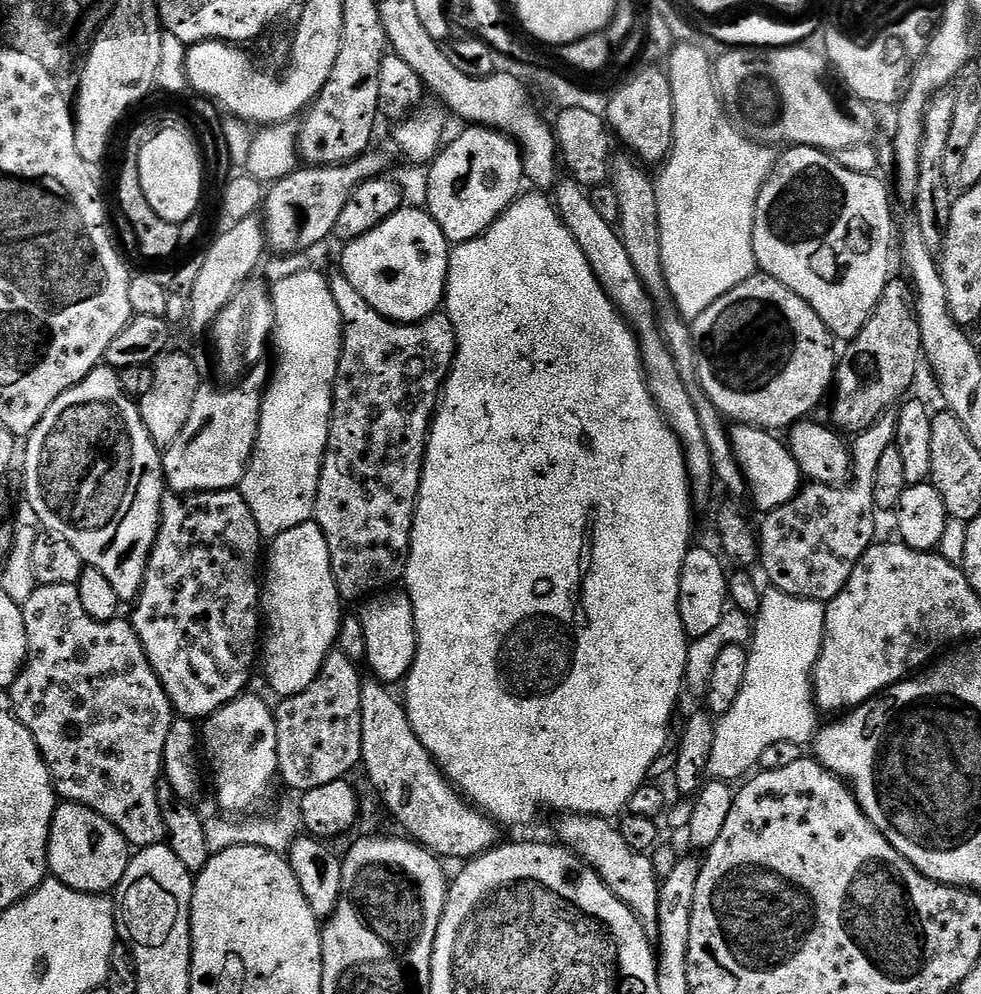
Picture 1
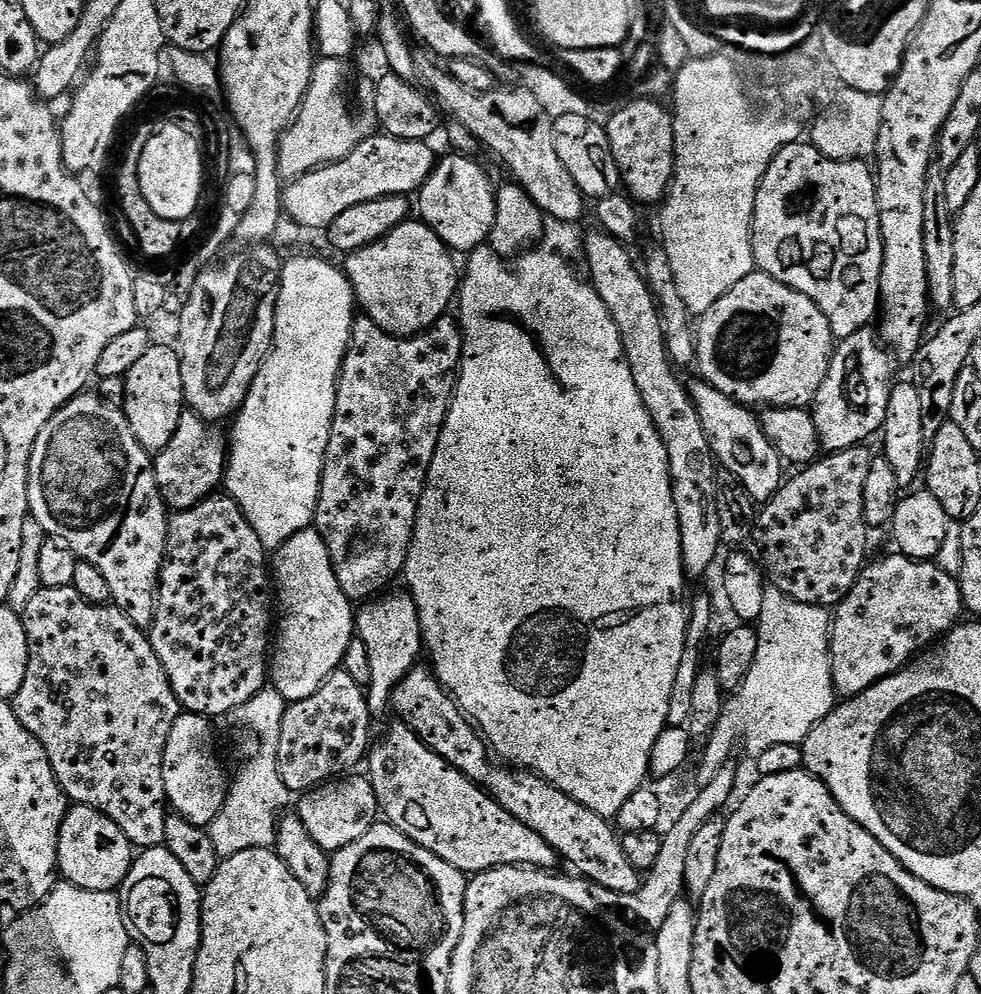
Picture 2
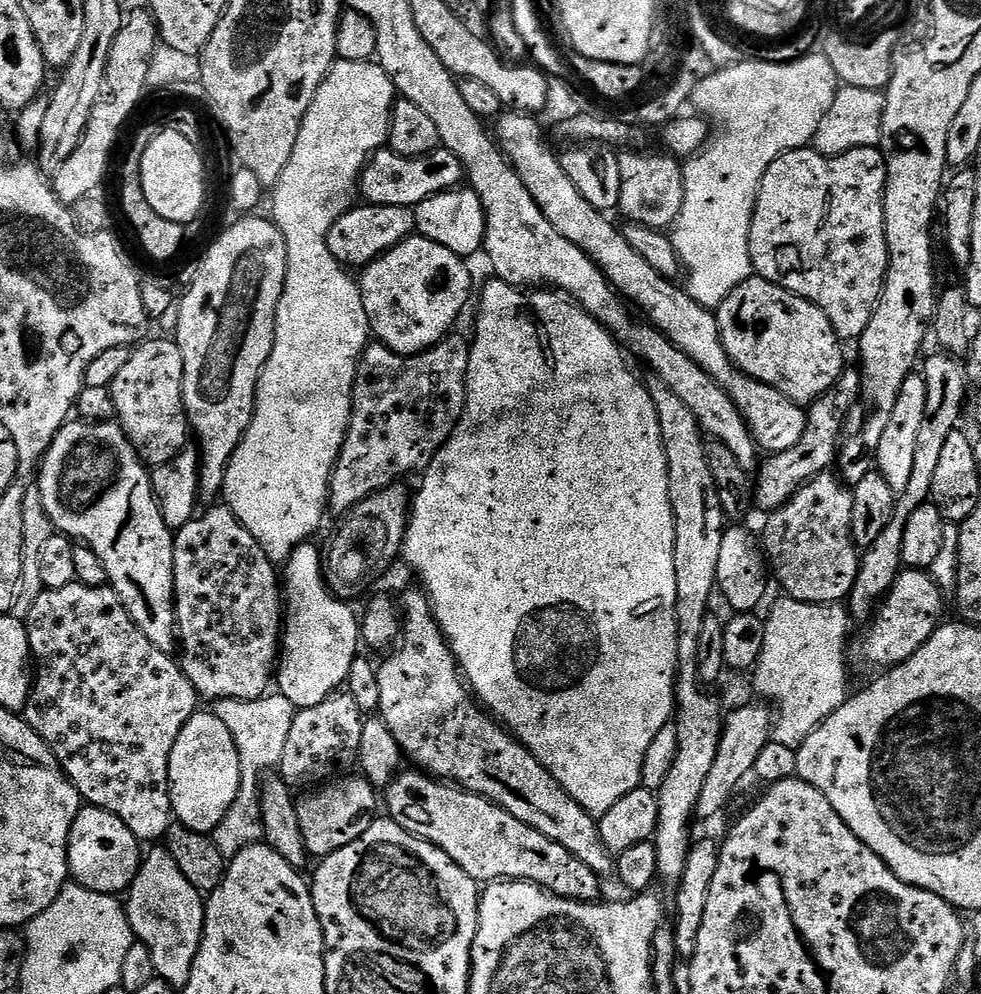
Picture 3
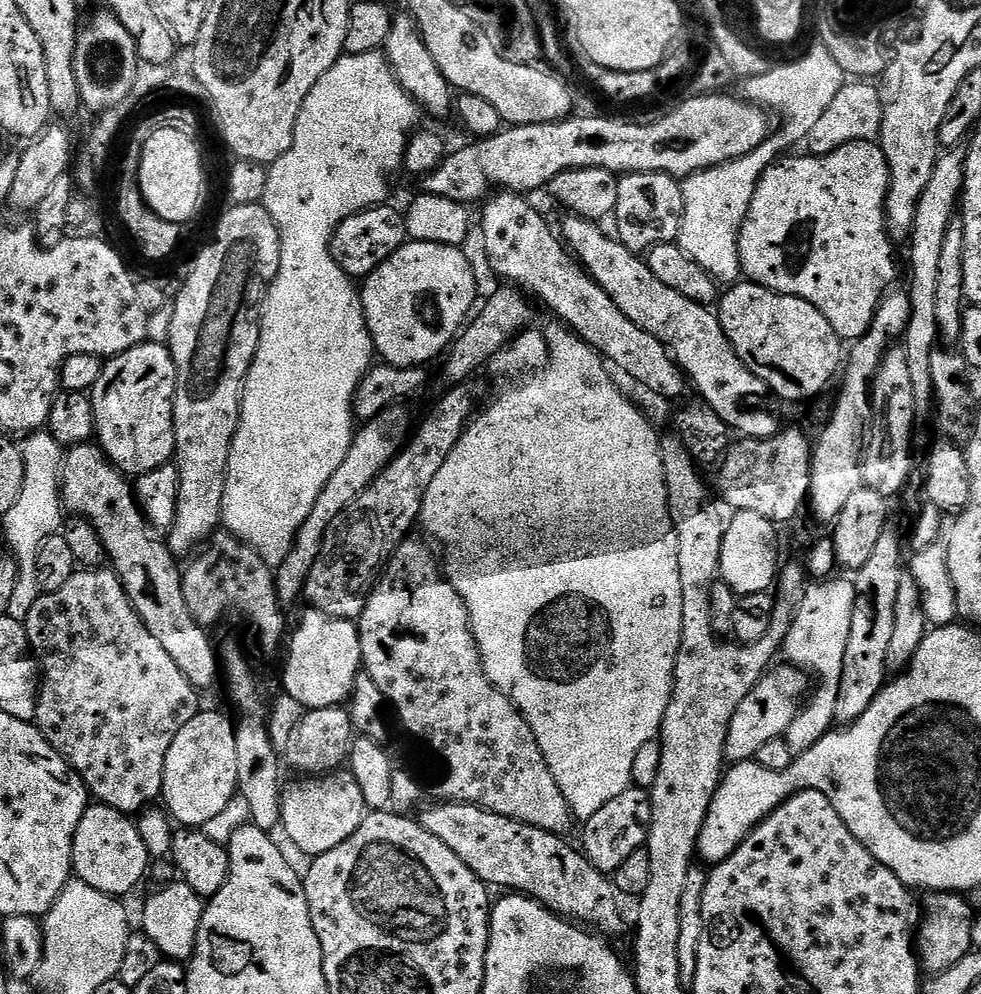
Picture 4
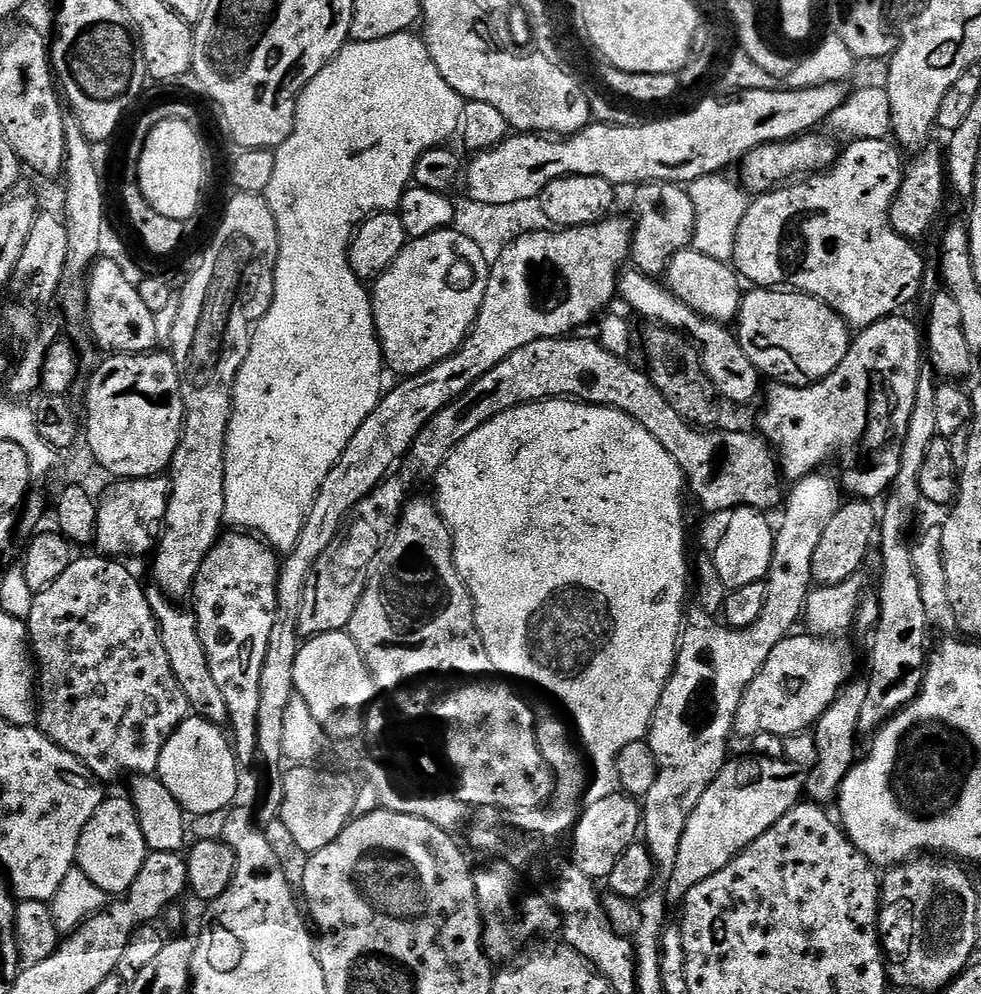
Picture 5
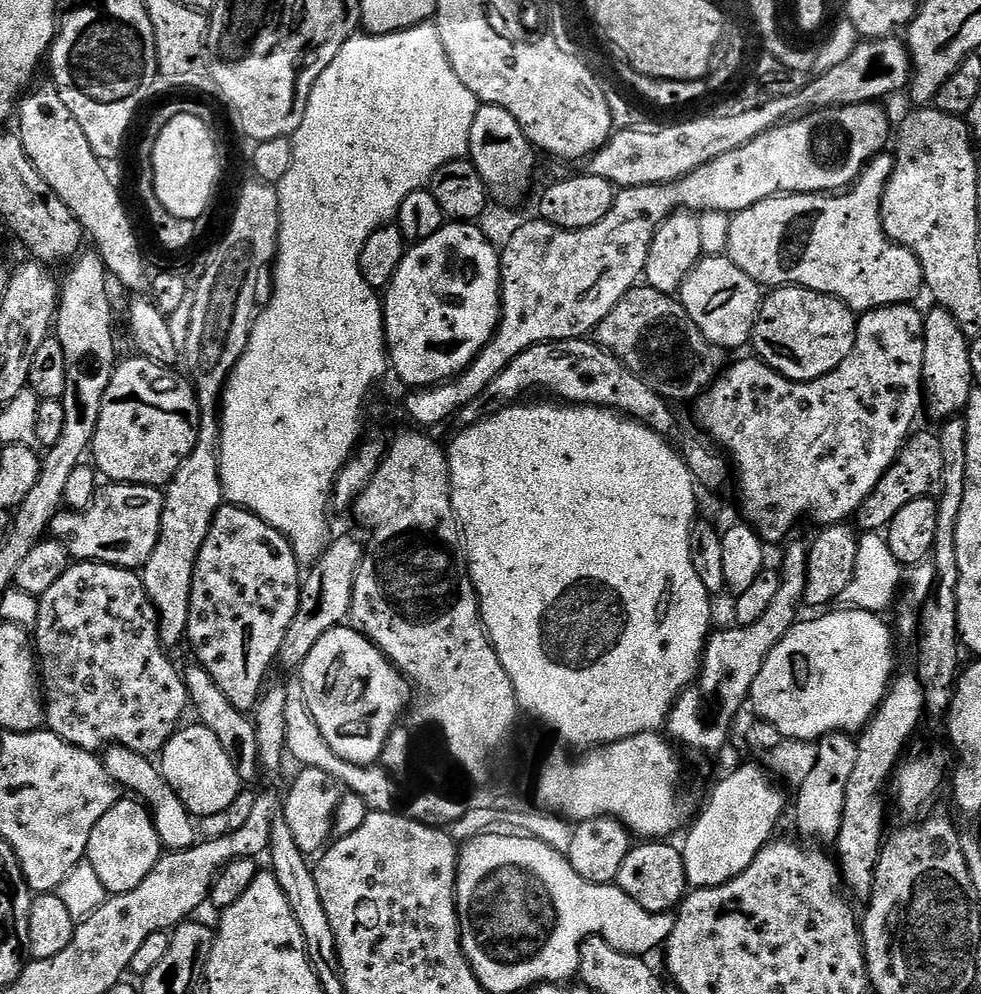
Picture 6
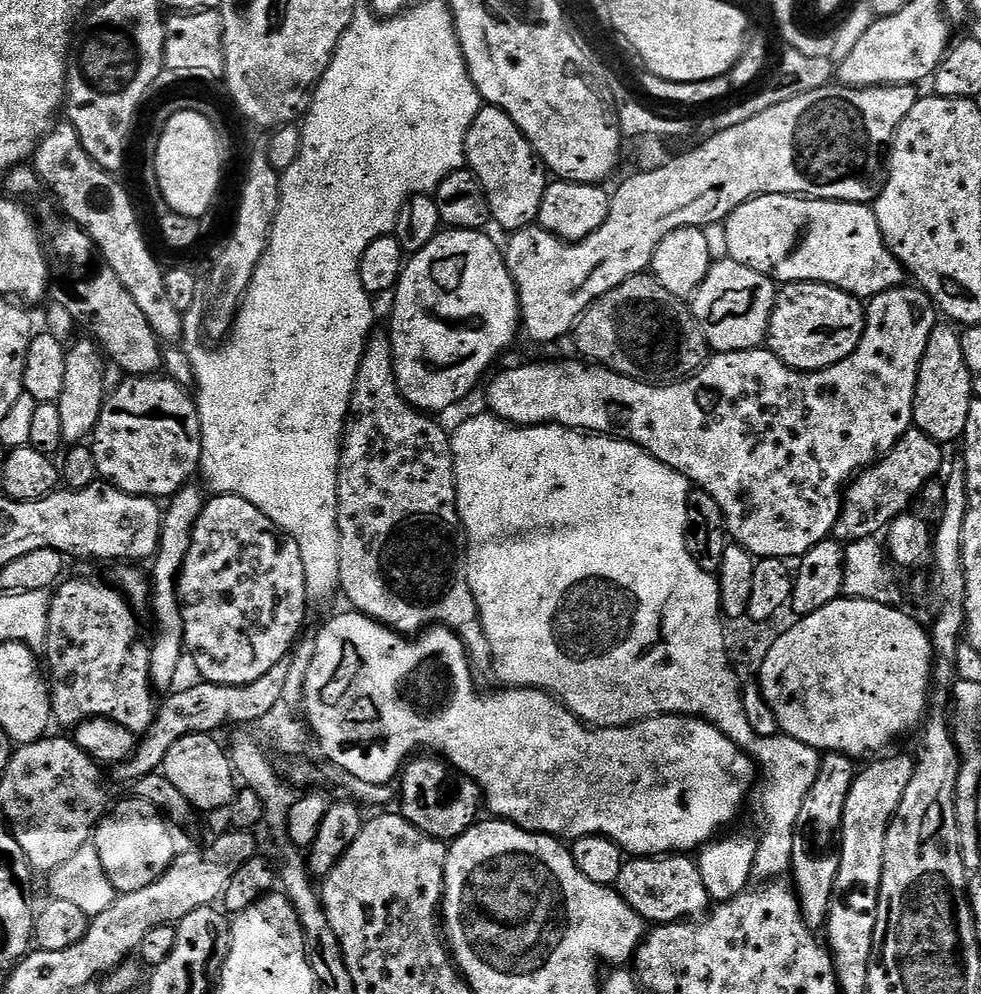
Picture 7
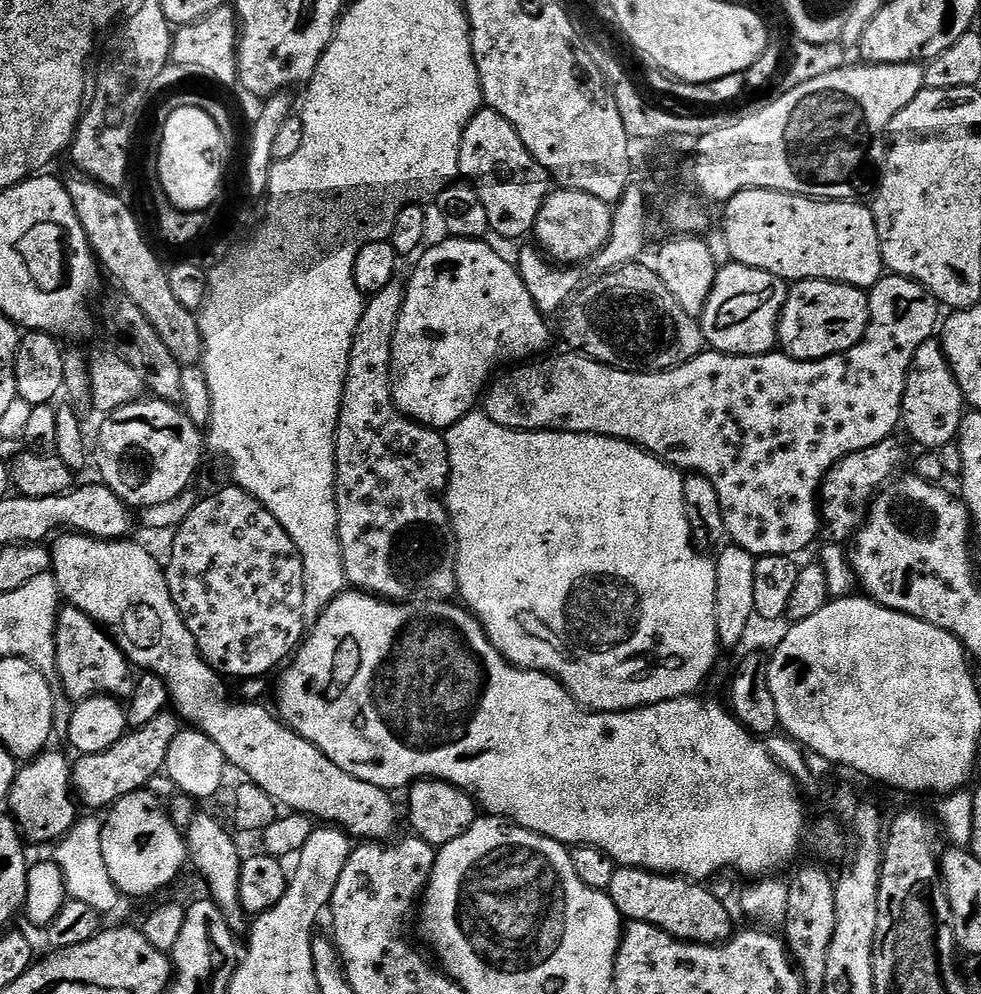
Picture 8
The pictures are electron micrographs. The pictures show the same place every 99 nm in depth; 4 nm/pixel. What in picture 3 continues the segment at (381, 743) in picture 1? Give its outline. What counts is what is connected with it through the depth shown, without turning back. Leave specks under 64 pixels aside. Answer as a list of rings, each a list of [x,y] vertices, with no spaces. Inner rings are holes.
[[[419,770],[411,771],[401,771],[383,793],[382,804],[388,807],[387,815],[402,830],[438,846],[470,878],[477,882],[527,880],[567,900],[596,902],[601,899],[601,877],[578,862],[566,846],[550,842],[546,834],[538,834],[534,826],[518,822],[514,814],[478,794],[466,792],[451,782],[437,782]]]

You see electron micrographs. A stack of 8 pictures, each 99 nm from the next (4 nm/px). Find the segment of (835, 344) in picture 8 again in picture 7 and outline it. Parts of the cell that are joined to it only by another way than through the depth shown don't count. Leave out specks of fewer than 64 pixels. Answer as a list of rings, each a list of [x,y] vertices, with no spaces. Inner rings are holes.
[[[784,284],[777,291],[766,347],[786,366],[817,372],[842,362],[862,342],[865,305],[861,297],[829,284]]]

